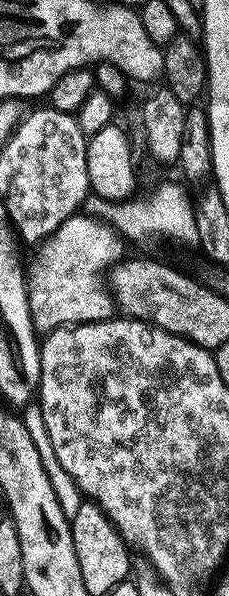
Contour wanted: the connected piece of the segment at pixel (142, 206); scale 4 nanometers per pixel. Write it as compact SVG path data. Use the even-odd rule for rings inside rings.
M164 183L156 188L150 197L126 200L122 203L108 202L99 195L91 194L88 200L88 213L114 227L124 239L129 235L140 235L145 241L152 237L162 237L186 247L200 244L197 210L187 191L176 183Z

